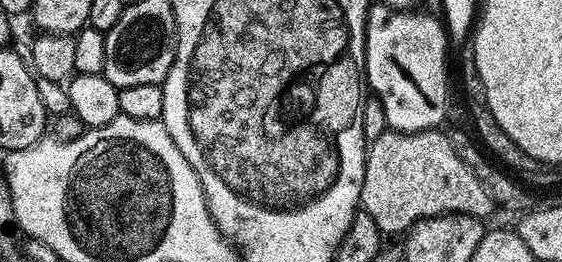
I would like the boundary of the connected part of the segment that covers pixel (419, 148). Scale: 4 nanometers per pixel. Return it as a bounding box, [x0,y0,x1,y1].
[359,128,497,236]

